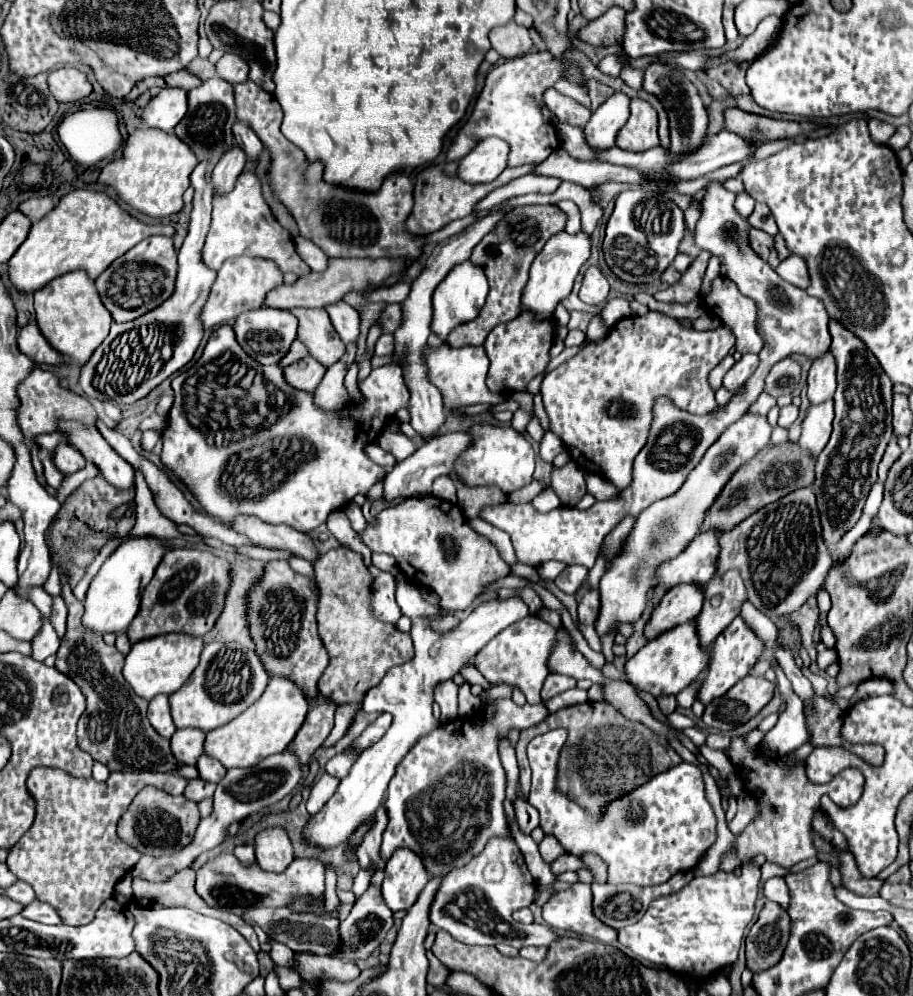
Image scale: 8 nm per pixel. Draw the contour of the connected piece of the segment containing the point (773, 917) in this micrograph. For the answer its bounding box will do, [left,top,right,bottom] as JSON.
[746,901,790,973]

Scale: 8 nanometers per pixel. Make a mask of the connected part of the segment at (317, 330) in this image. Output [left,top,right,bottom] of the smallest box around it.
[292,309,346,367]

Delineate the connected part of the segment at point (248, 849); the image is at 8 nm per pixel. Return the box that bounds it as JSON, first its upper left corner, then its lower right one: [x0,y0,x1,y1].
[234,845,254,863]

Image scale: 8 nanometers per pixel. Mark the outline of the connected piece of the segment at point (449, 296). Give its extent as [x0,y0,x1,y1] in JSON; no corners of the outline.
[432,261,488,343]

